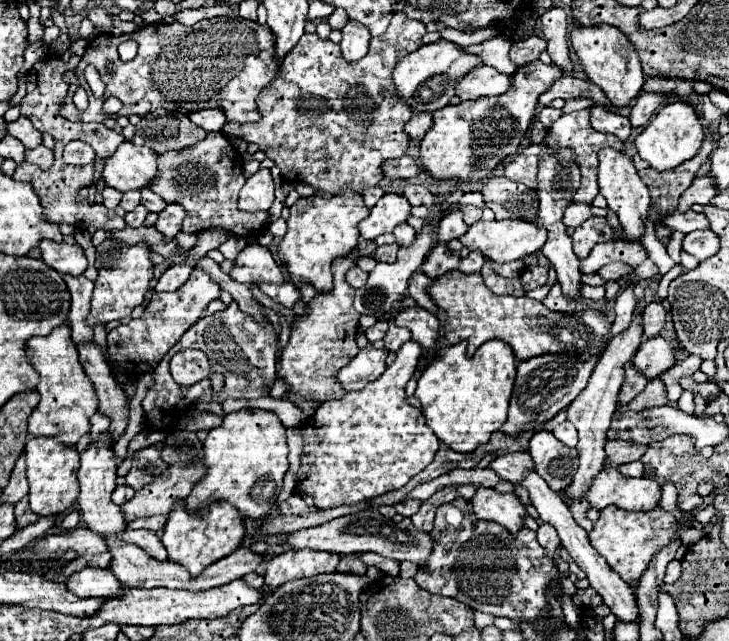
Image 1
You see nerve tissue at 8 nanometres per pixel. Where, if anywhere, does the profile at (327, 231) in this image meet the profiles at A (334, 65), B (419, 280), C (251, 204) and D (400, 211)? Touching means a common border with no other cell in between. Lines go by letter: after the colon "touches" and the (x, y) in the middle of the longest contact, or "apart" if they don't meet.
A: touches (340, 192)
B: apart
C: apart
D: touches (360, 222)

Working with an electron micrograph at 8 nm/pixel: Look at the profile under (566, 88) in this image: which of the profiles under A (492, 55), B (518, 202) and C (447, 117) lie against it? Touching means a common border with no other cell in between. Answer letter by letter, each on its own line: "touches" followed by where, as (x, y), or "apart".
A: apart
B: apart
C: touches (549, 87)

